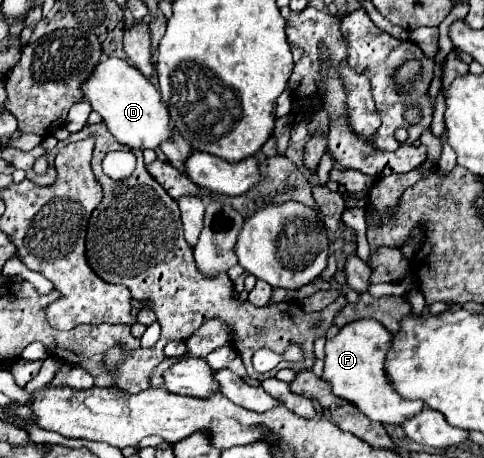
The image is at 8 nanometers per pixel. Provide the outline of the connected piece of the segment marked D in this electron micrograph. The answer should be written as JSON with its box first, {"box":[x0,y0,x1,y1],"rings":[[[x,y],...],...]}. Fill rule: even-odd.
{"box":[82,56,170,150],"rings":[[[108,56],[100,60],[100,64],[92,70],[92,76],[88,76],[88,80],[82,84],[82,98],[90,102],[92,110],[102,116],[102,122],[108,126],[110,134],[130,148],[154,150],[170,138],[170,114],[160,98],[158,88],[122,58]]]}

